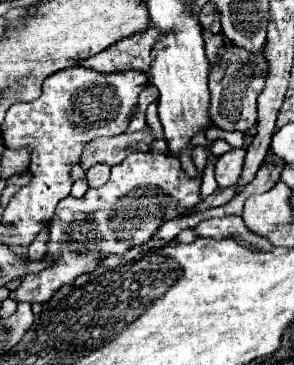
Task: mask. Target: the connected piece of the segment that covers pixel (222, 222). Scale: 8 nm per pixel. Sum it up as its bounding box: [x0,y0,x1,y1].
[195,216,273,250]

